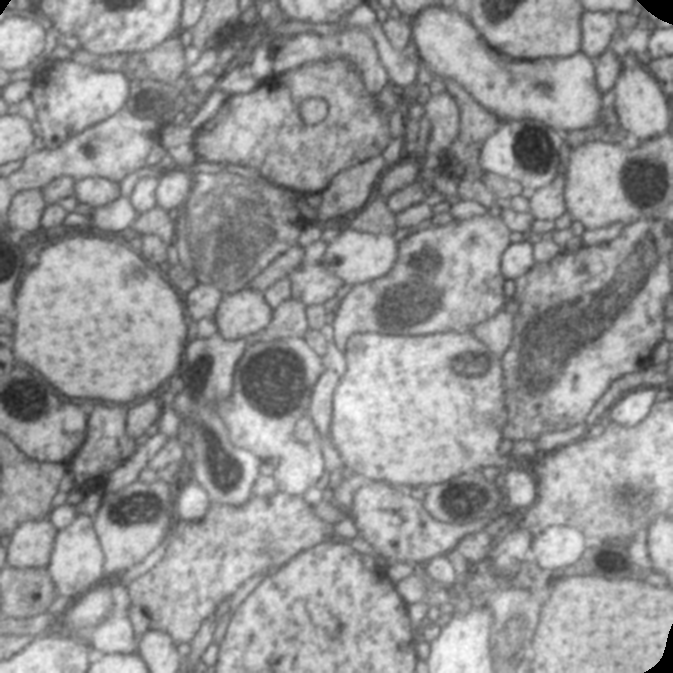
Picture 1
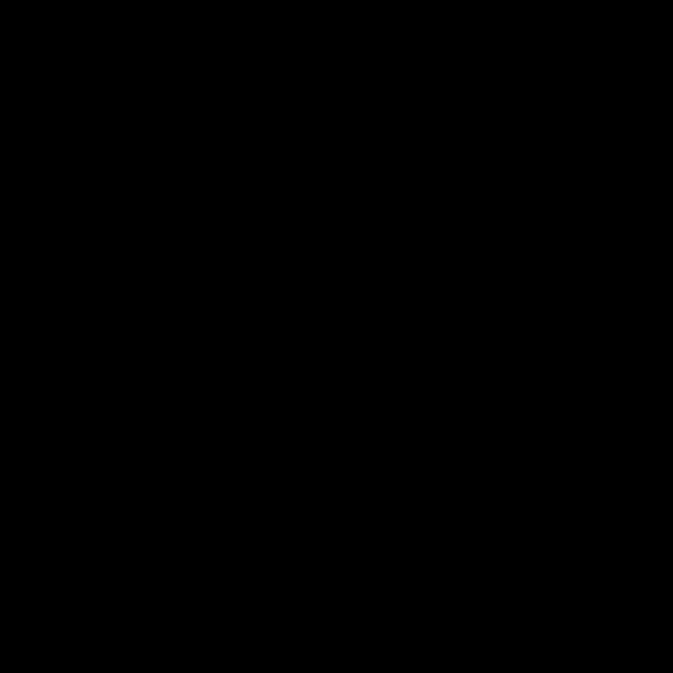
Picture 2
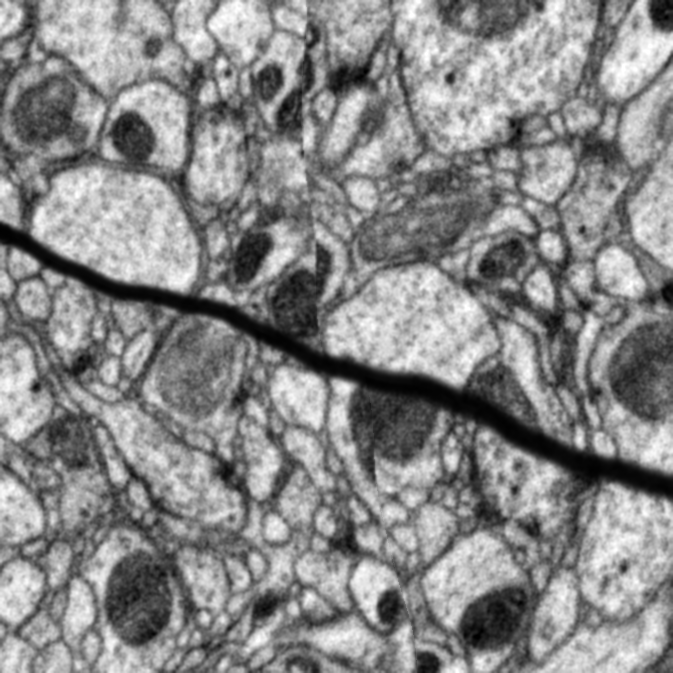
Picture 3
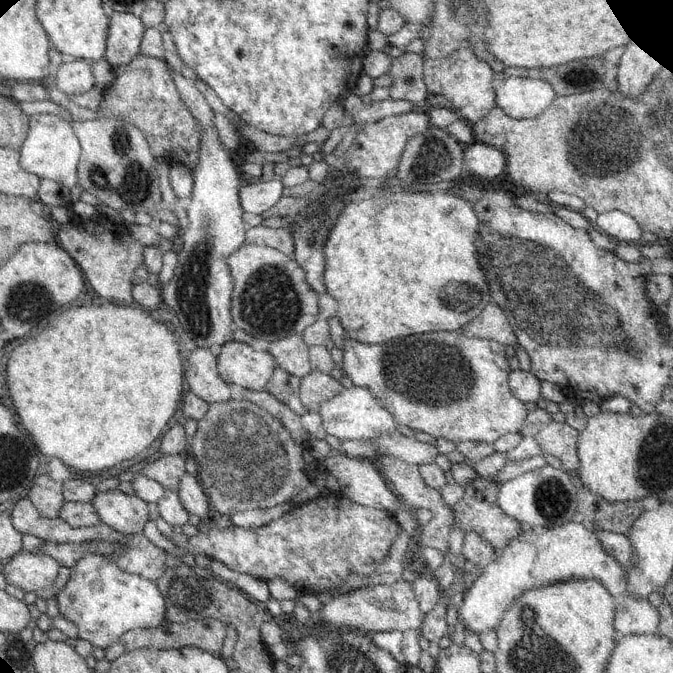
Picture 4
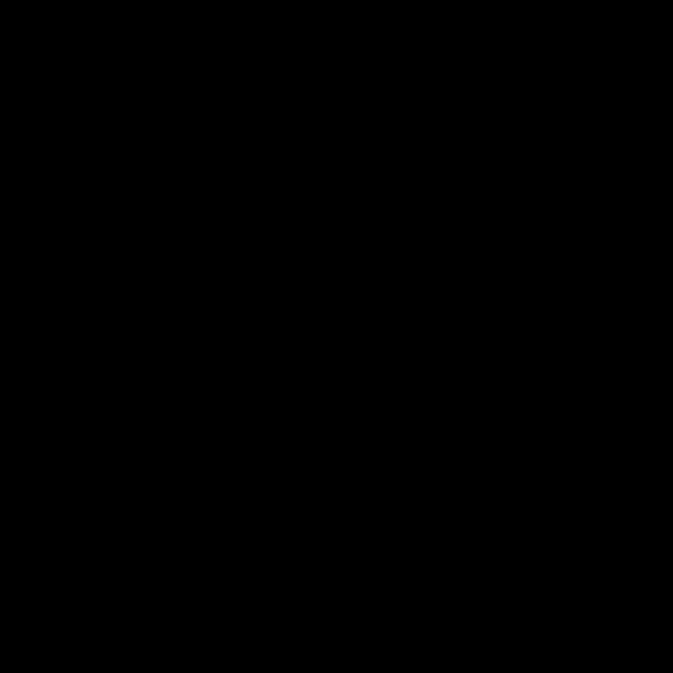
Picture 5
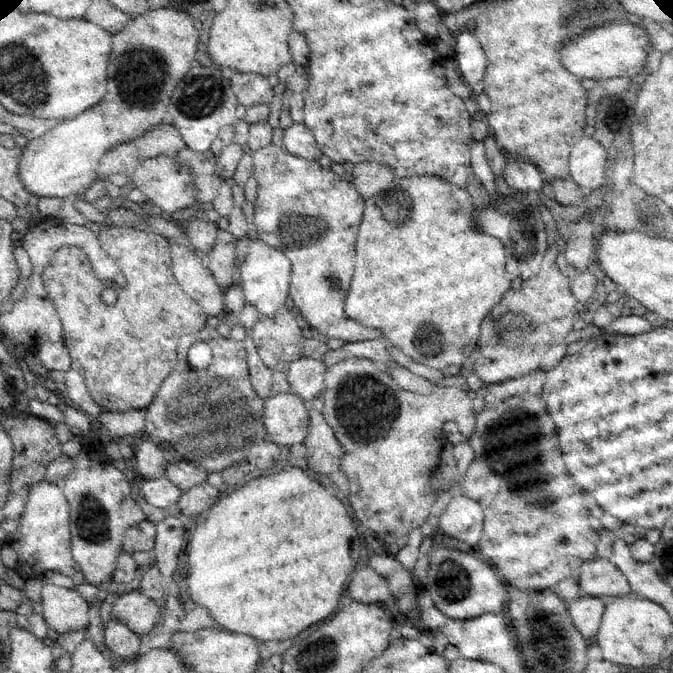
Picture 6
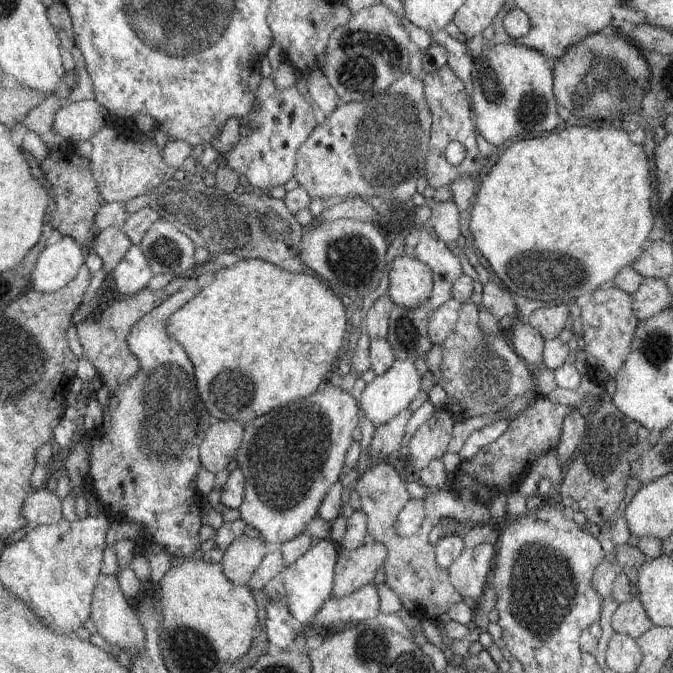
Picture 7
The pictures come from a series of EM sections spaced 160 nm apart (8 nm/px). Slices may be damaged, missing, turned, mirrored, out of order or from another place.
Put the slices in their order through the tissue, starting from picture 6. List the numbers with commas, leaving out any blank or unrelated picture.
6, 1, 4, 3, 7

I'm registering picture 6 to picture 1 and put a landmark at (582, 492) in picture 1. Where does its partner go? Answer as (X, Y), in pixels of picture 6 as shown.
(543, 131)

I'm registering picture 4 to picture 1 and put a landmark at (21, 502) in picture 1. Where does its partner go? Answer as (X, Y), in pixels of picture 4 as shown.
(3, 214)

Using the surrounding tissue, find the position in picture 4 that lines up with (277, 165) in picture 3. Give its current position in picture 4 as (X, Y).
(161, 218)

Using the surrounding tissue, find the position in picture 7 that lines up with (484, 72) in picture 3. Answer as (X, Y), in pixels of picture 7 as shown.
(182, 79)

